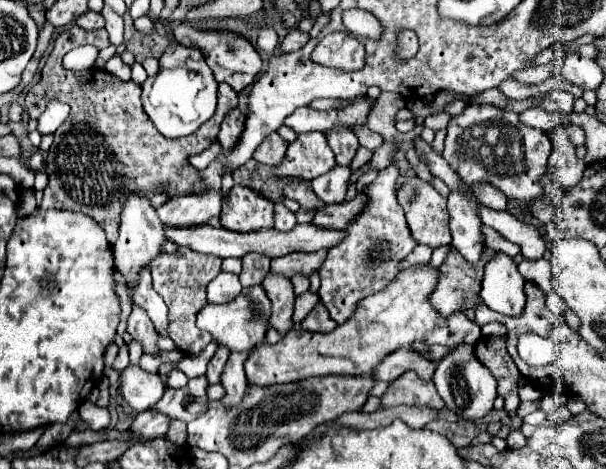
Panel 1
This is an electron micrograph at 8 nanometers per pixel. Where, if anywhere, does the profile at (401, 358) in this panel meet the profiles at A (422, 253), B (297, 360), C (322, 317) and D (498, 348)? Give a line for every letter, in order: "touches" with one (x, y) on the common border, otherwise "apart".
A: apart
B: touches (389, 354)
C: apart
D: apart

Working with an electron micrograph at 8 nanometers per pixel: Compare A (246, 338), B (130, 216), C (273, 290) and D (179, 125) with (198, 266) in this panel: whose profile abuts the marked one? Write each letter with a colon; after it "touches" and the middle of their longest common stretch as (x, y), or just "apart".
A: touches (200, 328)
B: touches (155, 259)
C: apart
D: apart

